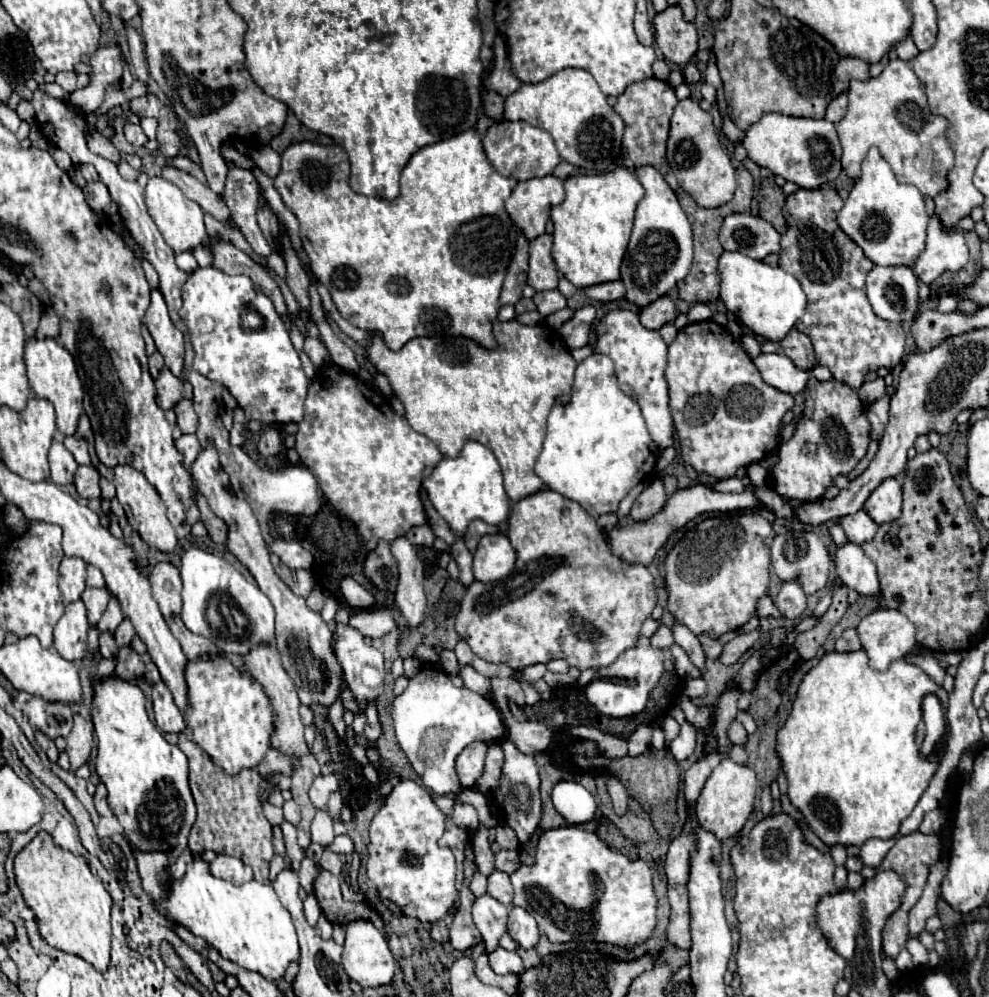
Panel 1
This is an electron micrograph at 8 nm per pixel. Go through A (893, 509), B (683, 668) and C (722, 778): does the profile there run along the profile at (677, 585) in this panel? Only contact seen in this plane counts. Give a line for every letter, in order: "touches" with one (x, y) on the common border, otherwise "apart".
A: apart
B: apart
C: apart

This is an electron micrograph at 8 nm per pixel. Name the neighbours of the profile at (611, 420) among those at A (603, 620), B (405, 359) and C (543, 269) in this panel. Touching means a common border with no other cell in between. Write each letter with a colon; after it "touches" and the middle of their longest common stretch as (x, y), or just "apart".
A: touches (573, 500)
B: touches (546, 427)
C: apart

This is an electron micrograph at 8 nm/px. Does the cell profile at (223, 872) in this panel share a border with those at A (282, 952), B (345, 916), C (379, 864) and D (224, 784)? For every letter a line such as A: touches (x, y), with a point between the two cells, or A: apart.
A: touches (225, 879)
B: apart
C: apart
D: touches (241, 860)

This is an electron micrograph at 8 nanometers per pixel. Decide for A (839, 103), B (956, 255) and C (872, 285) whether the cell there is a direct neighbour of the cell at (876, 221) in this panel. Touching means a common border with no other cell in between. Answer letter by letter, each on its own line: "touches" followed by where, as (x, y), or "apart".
A: apart
B: touches (925, 242)
C: touches (893, 264)

